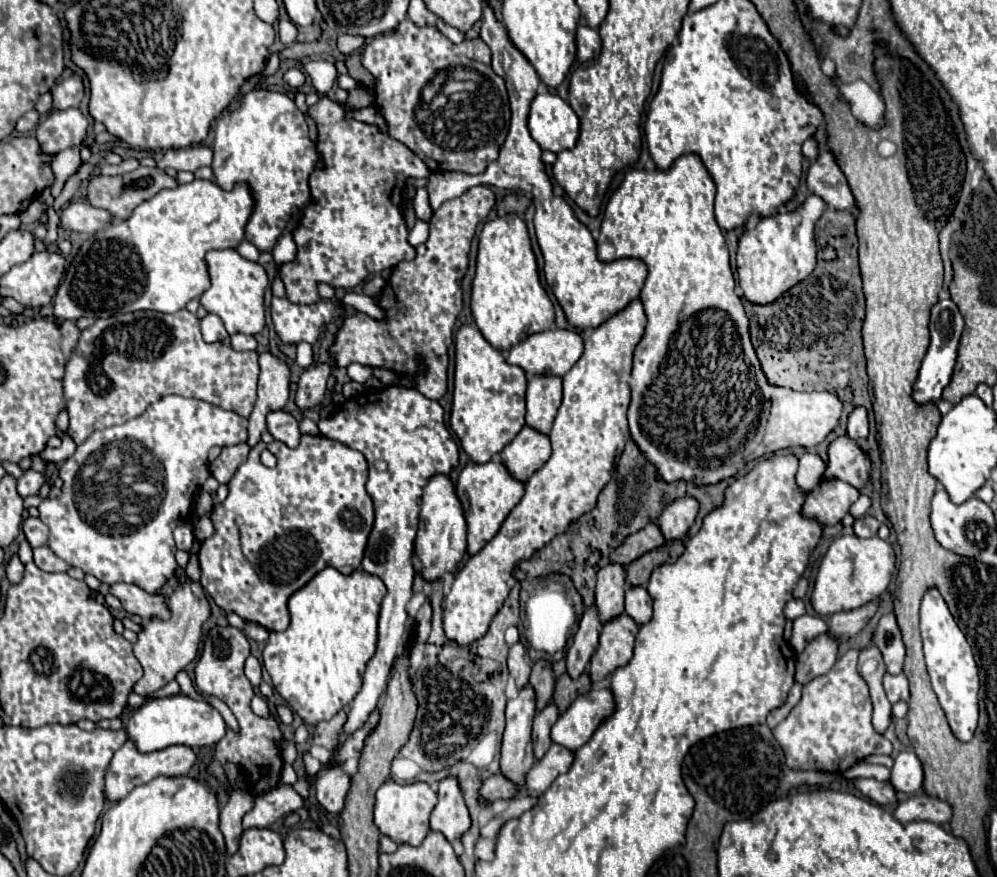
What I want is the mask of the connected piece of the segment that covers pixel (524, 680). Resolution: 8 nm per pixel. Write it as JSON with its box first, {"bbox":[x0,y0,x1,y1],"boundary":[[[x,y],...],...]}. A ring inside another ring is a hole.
{"bbox":[508,643,530,689],"boundary":[[[516,643],[510,649],[508,655],[508,671],[516,681],[518,689],[524,689],[528,685],[528,677],[530,677],[530,659],[526,655],[526,649],[522,643]]]}

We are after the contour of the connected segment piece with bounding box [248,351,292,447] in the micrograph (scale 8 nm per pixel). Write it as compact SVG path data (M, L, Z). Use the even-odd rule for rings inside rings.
M270 351L260 353L260 379L258 399L248 417L248 445L256 445L266 431L266 415L274 409L282 409L288 401L290 367Z

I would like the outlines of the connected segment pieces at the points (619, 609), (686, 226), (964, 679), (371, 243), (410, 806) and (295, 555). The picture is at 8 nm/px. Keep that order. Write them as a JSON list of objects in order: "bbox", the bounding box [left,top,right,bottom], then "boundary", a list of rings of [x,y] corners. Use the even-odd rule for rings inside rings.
[{"bbox":[594,565,626,623],"boundary":[[[606,565],[604,569],[598,571],[594,605],[598,609],[598,619],[602,623],[608,623],[624,613],[624,591],[626,591],[624,567]]]},{"bbox":[598,155,842,483],"boundary":[[[682,155],[674,161],[674,165],[668,171],[628,171],[622,185],[618,187],[618,191],[610,197],[610,201],[606,203],[606,211],[604,211],[604,221],[600,227],[600,237],[598,237],[598,259],[604,263],[610,261],[618,261],[618,259],[642,259],[648,267],[648,277],[642,289],[642,305],[648,317],[646,323],[646,333],[640,339],[640,343],[636,345],[634,351],[634,363],[632,363],[632,377],[630,377],[630,391],[632,391],[632,401],[628,407],[628,423],[630,423],[630,437],[632,441],[638,445],[640,453],[644,455],[644,459],[656,467],[656,477],[660,481],[672,483],[672,481],[694,481],[694,483],[702,483],[702,477],[710,477],[710,483],[720,483],[722,479],[730,479],[734,477],[738,471],[742,471],[750,461],[764,457],[764,455],[772,455],[784,449],[792,449],[792,447],[816,447],[818,443],[822,443],[826,439],[826,435],[838,425],[840,419],[840,411],[842,411],[842,403],[838,401],[836,395],[832,393],[818,393],[818,391],[794,391],[790,387],[778,387],[772,385],[760,365],[760,359],[756,355],[756,349],[752,345],[750,339],[750,325],[748,325],[748,317],[744,313],[742,301],[740,297],[734,293],[734,275],[730,269],[730,259],[728,259],[728,249],[726,249],[726,241],[724,235],[714,219],[714,181],[710,177],[710,173],[706,171],[706,167],[702,165],[698,155]]]},{"bbox":[920,589,980,741],"boundary":[[[930,589],[922,599],[920,629],[922,629],[926,665],[928,665],[928,673],[932,679],[932,687],[938,695],[938,701],[948,717],[948,723],[954,735],[960,741],[970,741],[978,723],[978,687],[980,687],[978,669],[976,669],[976,661],[970,651],[970,645],[964,639],[964,633],[960,631],[954,617],[950,615],[946,601],[942,599],[938,589]]]},{"bbox":[278,95,430,305],"boundary":[[[320,95],[320,101],[308,107],[308,117],[314,119],[318,127],[316,151],[324,161],[322,169],[314,169],[310,175],[310,201],[298,211],[300,219],[292,231],[292,239],[298,247],[296,259],[284,263],[278,271],[284,287],[286,299],[296,305],[312,305],[320,301],[318,285],[328,283],[330,287],[356,287],[370,273],[382,273],[392,269],[396,263],[414,259],[416,249],[408,243],[408,227],[402,215],[402,201],[408,177],[428,177],[430,171],[404,143],[382,133],[376,125],[356,121],[348,117],[348,111],[332,101],[328,95]]]},{"bbox":[374,779,436,847],"boundary":[[[388,779],[376,793],[374,823],[382,835],[390,837],[398,845],[406,843],[406,845],[418,847],[430,831],[428,819],[430,819],[430,813],[434,807],[436,807],[436,791],[432,791],[430,785],[420,783],[420,781],[410,783],[410,785],[400,785],[400,783]]]},{"bbox":[198,435,374,631],"boundary":[[[302,435],[300,445],[296,449],[290,449],[280,441],[272,441],[268,445],[260,441],[250,451],[248,461],[244,461],[230,479],[228,499],[224,499],[220,505],[212,509],[210,519],[214,525],[214,535],[204,539],[198,551],[202,571],[200,583],[204,591],[226,613],[236,613],[244,621],[258,623],[268,631],[288,629],[290,613],[286,601],[294,591],[304,587],[320,569],[328,565],[344,575],[360,567],[368,533],[374,523],[372,499],[366,493],[366,481],[368,481],[366,457],[340,441],[328,439],[324,435]],[[262,449],[268,449],[276,455],[278,463],[274,469],[262,465],[260,461]],[[264,581],[272,583],[276,589],[264,589]]]}]

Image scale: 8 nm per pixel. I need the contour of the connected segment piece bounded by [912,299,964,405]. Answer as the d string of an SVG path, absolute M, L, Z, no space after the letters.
M952 299L938 301L932 307L932 317L930 317L930 345L928 345L926 357L922 359L922 365L920 365L920 371L918 371L918 379L916 379L914 391L912 391L912 397L914 397L914 401L918 405L926 405L926 403L938 405L938 401L942 399L942 391L950 383L952 369L954 369L954 363L958 359L958 345L960 345L962 329L964 329L964 317L962 317L958 305Z

